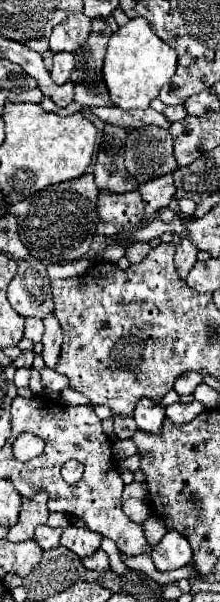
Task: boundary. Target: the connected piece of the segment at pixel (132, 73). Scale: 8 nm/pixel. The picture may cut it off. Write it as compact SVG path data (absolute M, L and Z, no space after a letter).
M143 17L131 19L127 25L119 27L117 33L109 37L105 61L103 61L103 81L109 89L111 101L121 109L147 109L149 103L159 95L159 89L173 77L177 67L177 53L165 41L161 41Z

